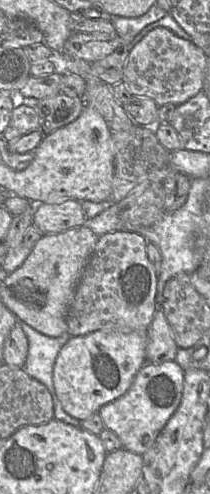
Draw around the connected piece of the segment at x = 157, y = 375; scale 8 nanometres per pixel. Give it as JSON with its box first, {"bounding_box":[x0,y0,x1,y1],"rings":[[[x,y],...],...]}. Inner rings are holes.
{"bounding_box":[99,361,184,455],"rings":[[[175,361],[146,363],[132,386],[118,399],[105,404],[99,414],[106,429],[120,439],[123,449],[143,455],[180,405],[184,388],[184,369]]]}

